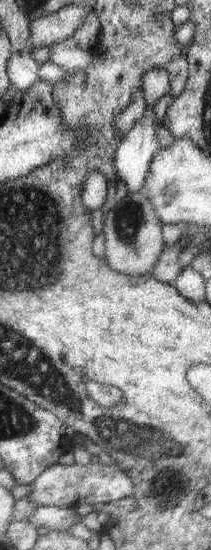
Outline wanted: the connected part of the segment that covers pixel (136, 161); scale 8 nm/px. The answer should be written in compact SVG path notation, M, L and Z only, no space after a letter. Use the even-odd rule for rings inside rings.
M147 105L147 109L143 114L143 118L132 128L128 133L124 134L123 142L118 147L115 165L118 171L118 176L126 182L130 192L137 193L145 186L148 173L151 170L151 164L154 157L161 151L163 146L160 140L156 138L156 131L158 131L158 124L156 122L156 112L154 112L154 105Z

